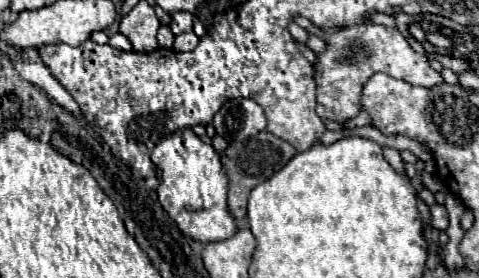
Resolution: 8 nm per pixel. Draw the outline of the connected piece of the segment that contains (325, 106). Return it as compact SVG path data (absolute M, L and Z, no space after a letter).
M366 22L354 28L340 28L330 34L326 52L318 54L318 64L314 66L314 80L316 80L316 114L322 120L334 120L344 122L348 118L354 118L360 108L360 92L366 84L366 80L376 74L386 72L392 78L406 80L416 86L432 88L440 82L440 74L428 66L428 58L422 54L416 54L410 44L406 44L406 38L386 26L378 26L374 22Z

